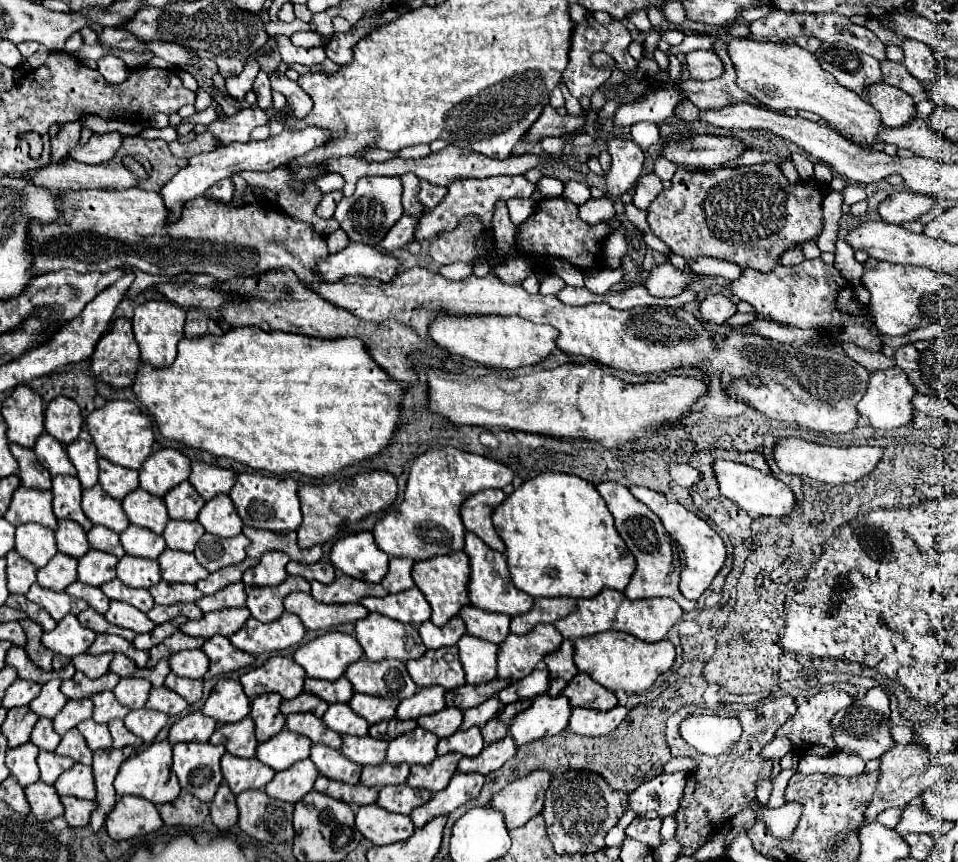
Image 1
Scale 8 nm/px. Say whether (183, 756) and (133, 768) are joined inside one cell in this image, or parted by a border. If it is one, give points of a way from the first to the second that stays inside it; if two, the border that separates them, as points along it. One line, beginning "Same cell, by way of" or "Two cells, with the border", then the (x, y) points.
Two cells, with the border (173, 746), (172, 771), (178, 776), (178, 781), (180, 782), (182, 791)

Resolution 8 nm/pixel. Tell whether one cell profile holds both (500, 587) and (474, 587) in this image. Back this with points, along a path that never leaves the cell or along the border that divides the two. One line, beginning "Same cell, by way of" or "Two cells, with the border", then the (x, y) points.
Same cell, by way of (486, 594)

